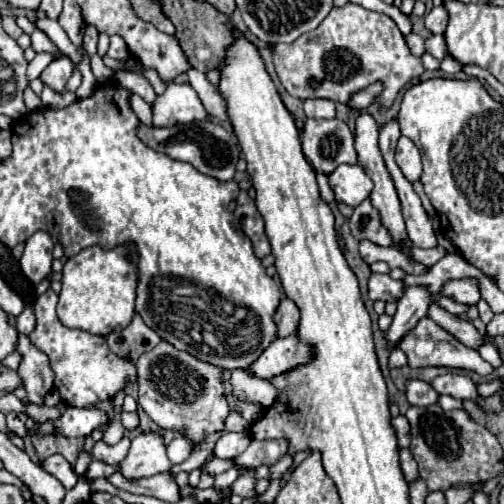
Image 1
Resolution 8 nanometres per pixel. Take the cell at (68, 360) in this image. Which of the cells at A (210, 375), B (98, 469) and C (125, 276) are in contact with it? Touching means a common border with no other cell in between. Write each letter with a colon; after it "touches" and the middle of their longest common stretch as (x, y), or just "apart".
A: touches (136, 371)
B: apart
C: touches (73, 327)

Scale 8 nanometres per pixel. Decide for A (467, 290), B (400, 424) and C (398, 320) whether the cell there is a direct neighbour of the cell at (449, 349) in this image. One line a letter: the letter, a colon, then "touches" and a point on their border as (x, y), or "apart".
A: apart
B: apart
C: touches (410, 330)

